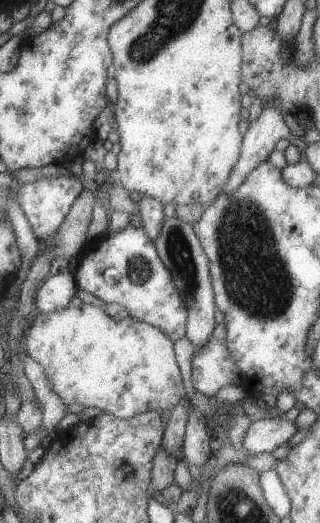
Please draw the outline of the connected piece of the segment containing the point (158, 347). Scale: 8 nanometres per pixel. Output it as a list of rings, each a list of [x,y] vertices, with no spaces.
[[[83,303],[80,307],[67,307],[42,314],[32,319],[28,336],[24,339],[25,353],[40,363],[50,389],[64,405],[76,403],[83,408],[96,407],[112,416],[123,419],[148,411],[172,411],[185,396],[183,380],[173,351],[173,342],[160,329],[127,316],[114,321],[105,311]]]

